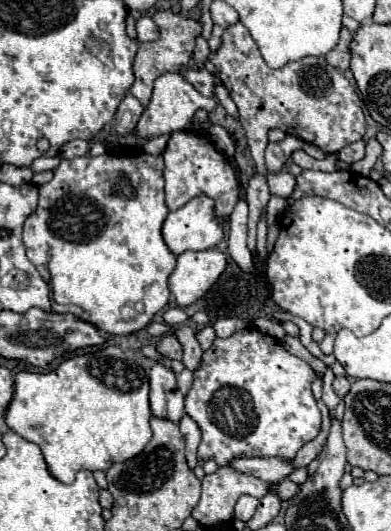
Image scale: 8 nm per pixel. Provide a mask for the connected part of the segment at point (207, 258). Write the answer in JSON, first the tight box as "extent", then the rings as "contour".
{"extent":[168,249,226,307],"contour":[[[218,249],[206,251],[186,251],[178,255],[176,269],[172,271],[168,283],[180,307],[198,301],[224,273],[226,255]]]}

